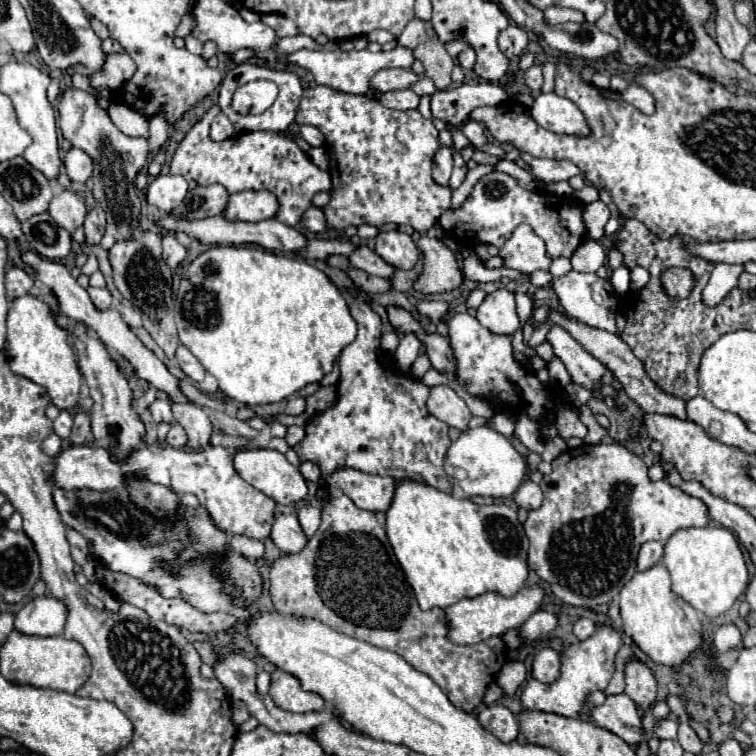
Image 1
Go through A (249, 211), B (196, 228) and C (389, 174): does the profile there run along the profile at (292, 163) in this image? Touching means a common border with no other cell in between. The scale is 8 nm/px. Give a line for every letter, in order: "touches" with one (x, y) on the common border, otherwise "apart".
A: touches (261, 190)
B: touches (285, 224)
C: touches (330, 180)

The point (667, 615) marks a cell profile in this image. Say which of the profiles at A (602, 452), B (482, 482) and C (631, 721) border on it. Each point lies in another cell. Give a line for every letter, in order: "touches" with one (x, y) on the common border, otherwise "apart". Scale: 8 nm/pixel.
A: touches (623, 585)
B: apart
C: apart

